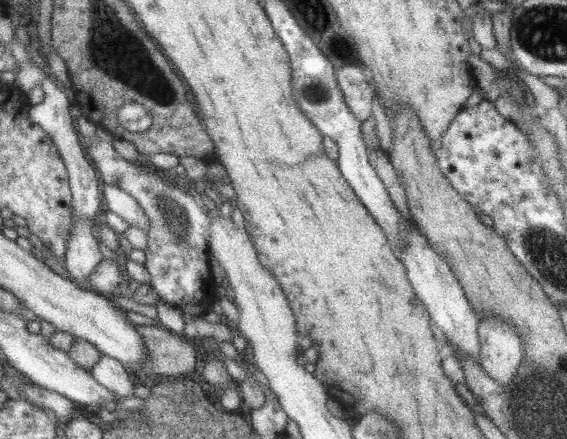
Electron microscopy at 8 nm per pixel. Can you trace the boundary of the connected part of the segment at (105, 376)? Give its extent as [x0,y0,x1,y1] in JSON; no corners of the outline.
[90,354,136,397]

